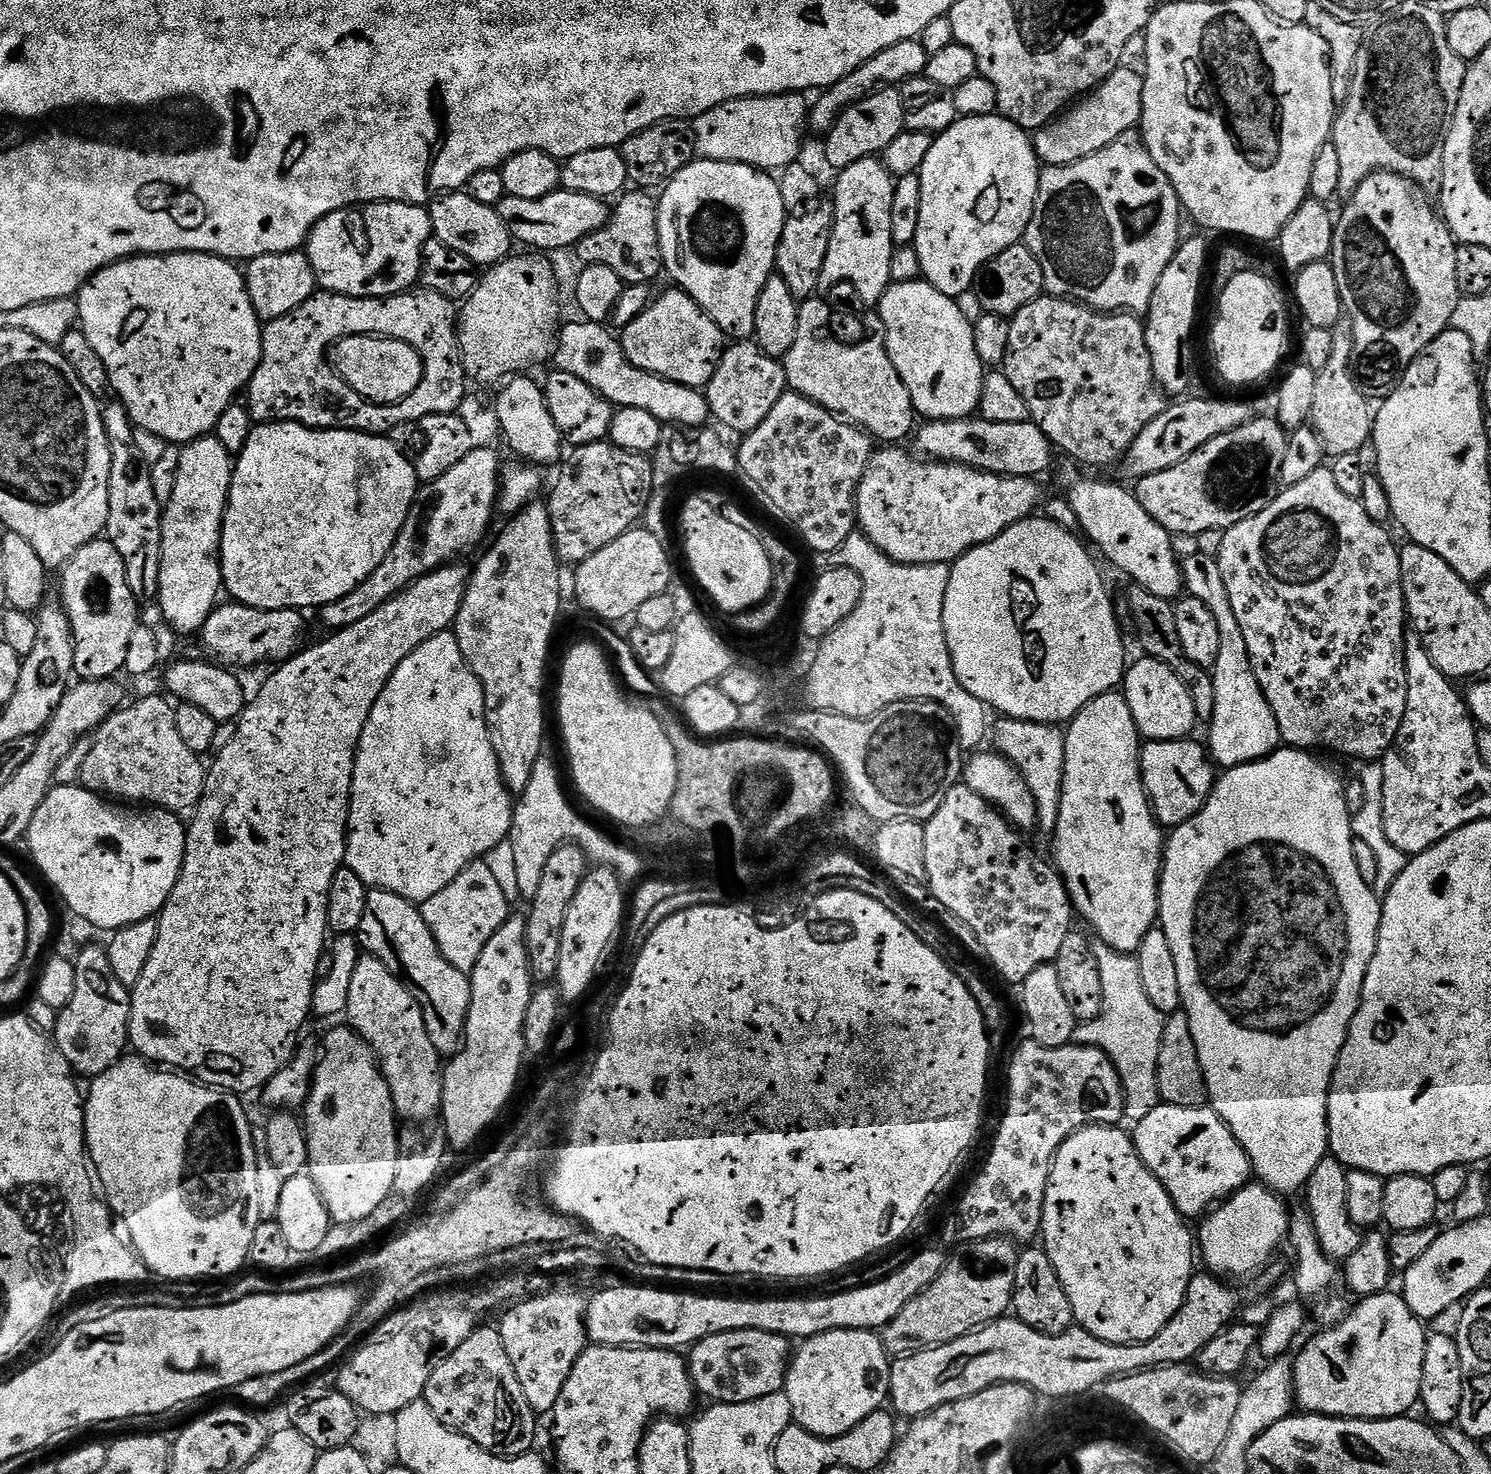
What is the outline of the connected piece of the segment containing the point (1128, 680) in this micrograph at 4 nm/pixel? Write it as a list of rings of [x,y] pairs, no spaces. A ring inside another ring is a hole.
[[[1151,658],[1129,663],[1122,681],[1122,694],[1145,741],[1182,740],[1193,735],[1192,727],[1198,724],[1194,702],[1190,702],[1190,690],[1186,690],[1182,678],[1178,678],[1170,666]]]

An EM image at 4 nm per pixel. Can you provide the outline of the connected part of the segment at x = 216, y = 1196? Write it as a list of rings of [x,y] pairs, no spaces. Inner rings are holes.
[[[125,1054],[110,1070],[91,1081],[92,1089],[87,1089],[84,1101],[84,1142],[88,1146],[88,1158],[98,1177],[99,1187],[109,1208],[117,1217],[124,1219],[128,1227],[127,1239],[138,1255],[144,1259],[144,1265],[153,1277],[161,1276],[164,1280],[200,1280],[203,1276],[235,1277],[243,1264],[249,1263],[250,1242],[254,1242],[254,1230],[260,1225],[258,1210],[258,1162],[252,1141],[254,1125],[248,1121],[244,1108],[240,1105],[241,1097],[203,1082],[197,1082],[176,1070],[165,1070],[144,1059],[139,1054]]]

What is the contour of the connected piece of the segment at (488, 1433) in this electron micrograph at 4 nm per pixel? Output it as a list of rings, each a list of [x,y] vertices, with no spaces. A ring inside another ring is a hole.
[[[481,1326],[430,1374],[422,1399],[434,1410],[434,1418],[450,1430],[470,1438],[495,1456],[521,1456],[533,1451],[538,1417],[533,1412],[510,1358],[502,1346],[499,1327]]]

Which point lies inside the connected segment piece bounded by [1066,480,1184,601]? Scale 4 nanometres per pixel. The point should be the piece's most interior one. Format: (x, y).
(1113, 518)

